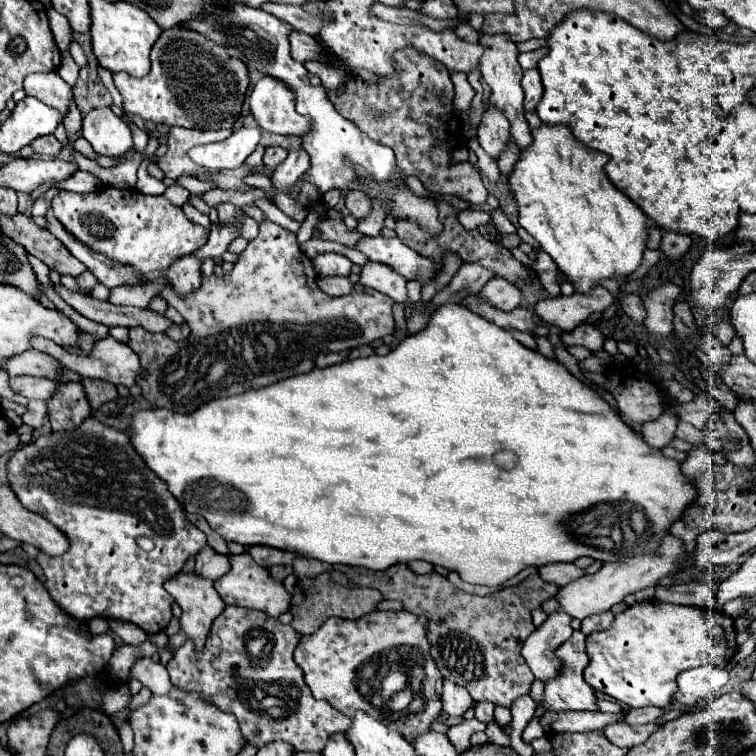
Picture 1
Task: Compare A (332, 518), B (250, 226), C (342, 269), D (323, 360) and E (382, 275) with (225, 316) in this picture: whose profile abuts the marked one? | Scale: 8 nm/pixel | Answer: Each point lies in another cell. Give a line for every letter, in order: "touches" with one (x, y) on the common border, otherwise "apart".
A: touches (230, 395)
B: touches (256, 233)
C: touches (313, 267)
D: touches (327, 352)
E: touches (376, 290)

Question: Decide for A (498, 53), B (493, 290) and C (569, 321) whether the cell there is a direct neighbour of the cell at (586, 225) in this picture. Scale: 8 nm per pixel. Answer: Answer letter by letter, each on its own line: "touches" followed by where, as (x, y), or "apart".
A: touches (530, 141)
B: apart
C: touches (588, 291)

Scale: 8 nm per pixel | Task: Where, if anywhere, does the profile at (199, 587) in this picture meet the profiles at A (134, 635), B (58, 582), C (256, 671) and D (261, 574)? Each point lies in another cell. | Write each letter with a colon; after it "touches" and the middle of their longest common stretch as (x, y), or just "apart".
A: apart
B: touches (165, 582)
C: touches (207, 634)
D: touches (218, 593)

